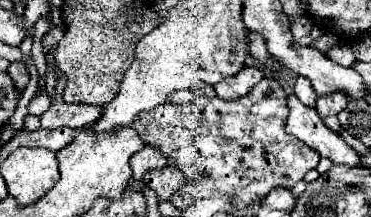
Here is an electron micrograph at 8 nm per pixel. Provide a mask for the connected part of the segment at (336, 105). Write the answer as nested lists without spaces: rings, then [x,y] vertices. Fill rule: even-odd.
[[[332,92],[332,94],[318,96],[316,110],[320,116],[330,116],[330,114],[342,112],[346,104],[348,104],[348,96],[344,92]]]

